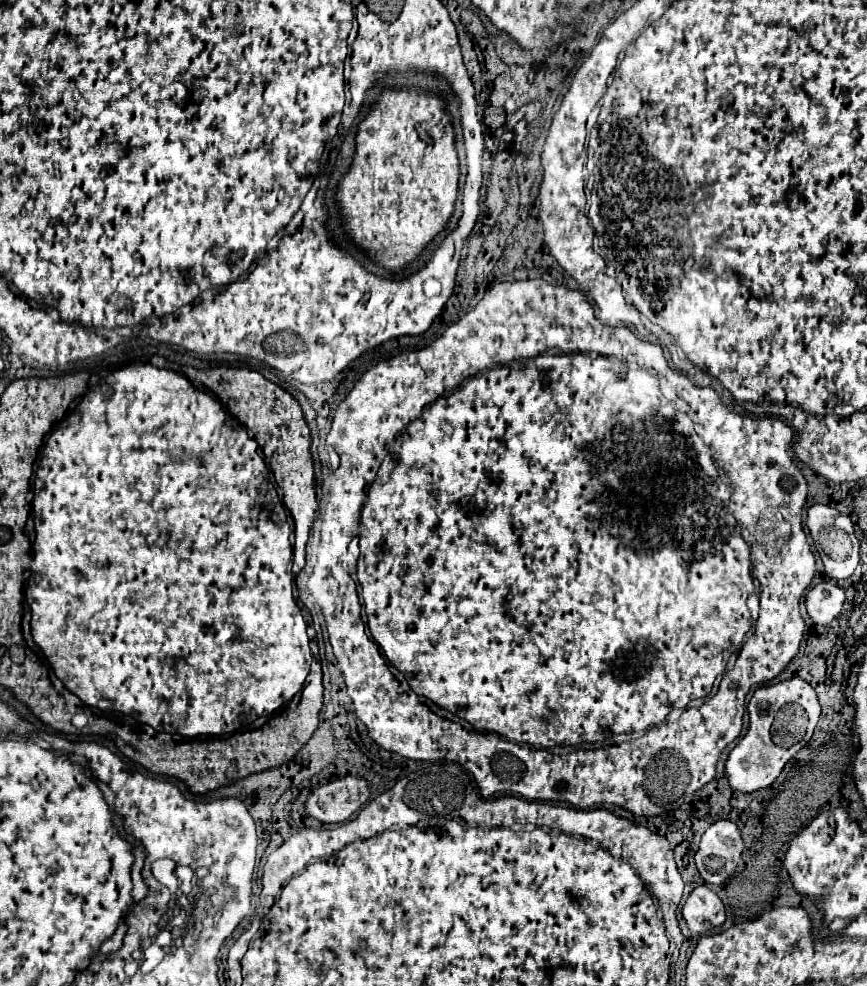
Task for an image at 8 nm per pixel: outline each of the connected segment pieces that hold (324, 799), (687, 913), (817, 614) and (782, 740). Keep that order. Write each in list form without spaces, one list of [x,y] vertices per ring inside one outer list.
[[[347,775],[311,793],[305,803],[307,813],[321,823],[345,823],[363,809],[369,799],[369,785],[363,777]]]
[[[699,885],[691,891],[681,913],[691,933],[707,933],[725,921],[725,905],[707,885]]]
[[[831,579],[817,583],[805,597],[805,607],[813,623],[829,625],[845,603],[845,591]]]
[[[799,677],[759,687],[749,699],[747,711],[749,711],[747,735],[729,753],[729,759],[725,763],[729,785],[741,793],[751,793],[769,787],[779,777],[787,761],[811,739],[813,729],[821,715],[817,693],[807,681]]]

